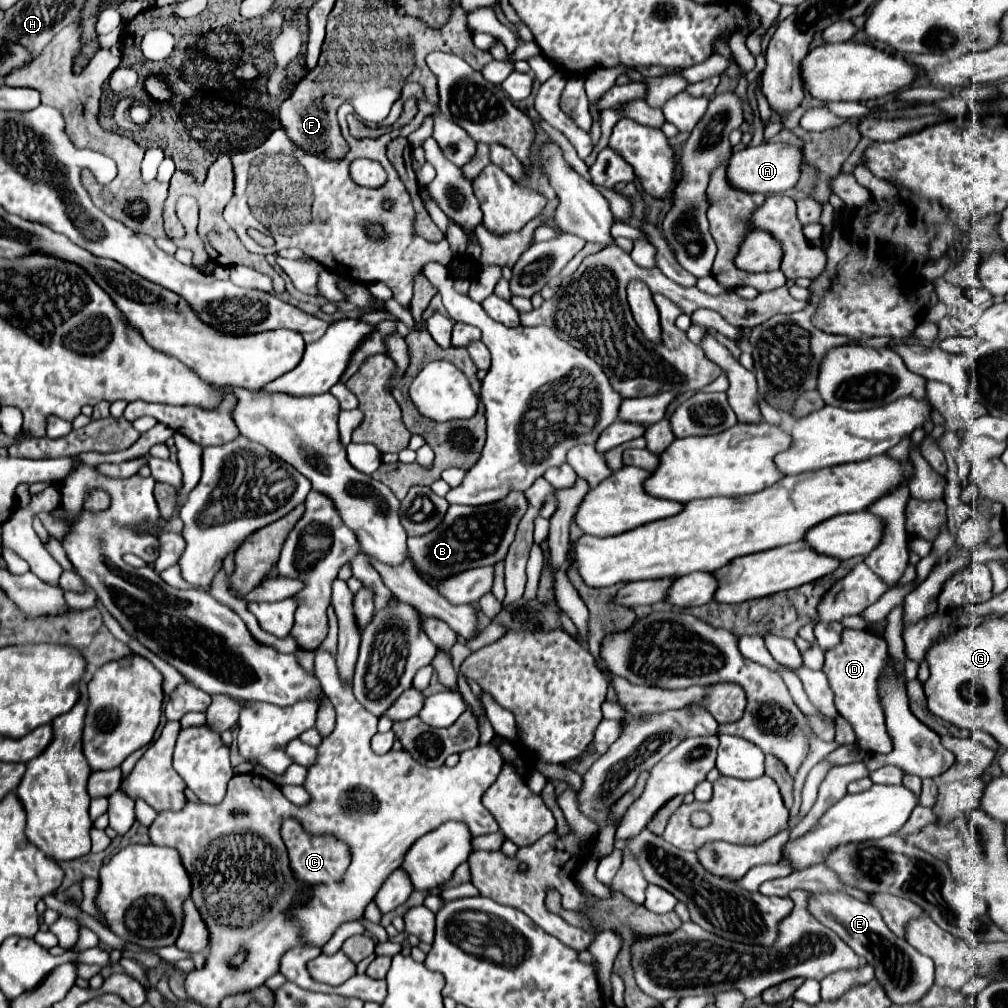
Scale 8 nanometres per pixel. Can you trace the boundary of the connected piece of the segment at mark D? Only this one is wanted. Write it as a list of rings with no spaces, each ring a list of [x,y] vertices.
[[[844,628],[840,646],[826,650],[826,662],[822,672],[828,676],[830,688],[834,692],[834,706],[838,714],[852,726],[856,734],[856,744],[870,754],[892,752],[892,738],[886,730],[884,708],[880,706],[880,676],[888,660],[886,640],[870,630],[850,630]]]

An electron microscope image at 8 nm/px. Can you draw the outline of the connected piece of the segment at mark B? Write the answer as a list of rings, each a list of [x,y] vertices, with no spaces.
[[[512,492],[500,502],[492,502],[486,506],[450,506],[436,530],[424,536],[408,538],[408,554],[418,574],[428,584],[446,580],[468,568],[494,566],[496,562],[506,558],[508,546],[512,544],[518,522],[524,516],[526,508],[528,500],[524,492]]]

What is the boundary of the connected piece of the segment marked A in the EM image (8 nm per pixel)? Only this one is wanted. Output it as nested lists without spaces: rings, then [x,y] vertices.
[[[768,142],[760,144],[756,148],[748,146],[744,150],[736,150],[728,164],[728,180],[734,188],[744,192],[760,192],[760,194],[780,194],[796,186],[800,178],[800,166],[802,166],[802,150],[798,146],[786,144],[786,142]]]

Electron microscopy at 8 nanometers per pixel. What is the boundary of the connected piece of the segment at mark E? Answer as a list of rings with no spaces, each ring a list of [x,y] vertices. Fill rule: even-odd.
[[[812,892],[808,898],[808,910],[820,924],[836,932],[856,954],[874,966],[876,980],[884,986],[894,1004],[916,1004],[932,988],[934,962],[906,940],[896,938],[872,904],[860,902],[846,892]]]

